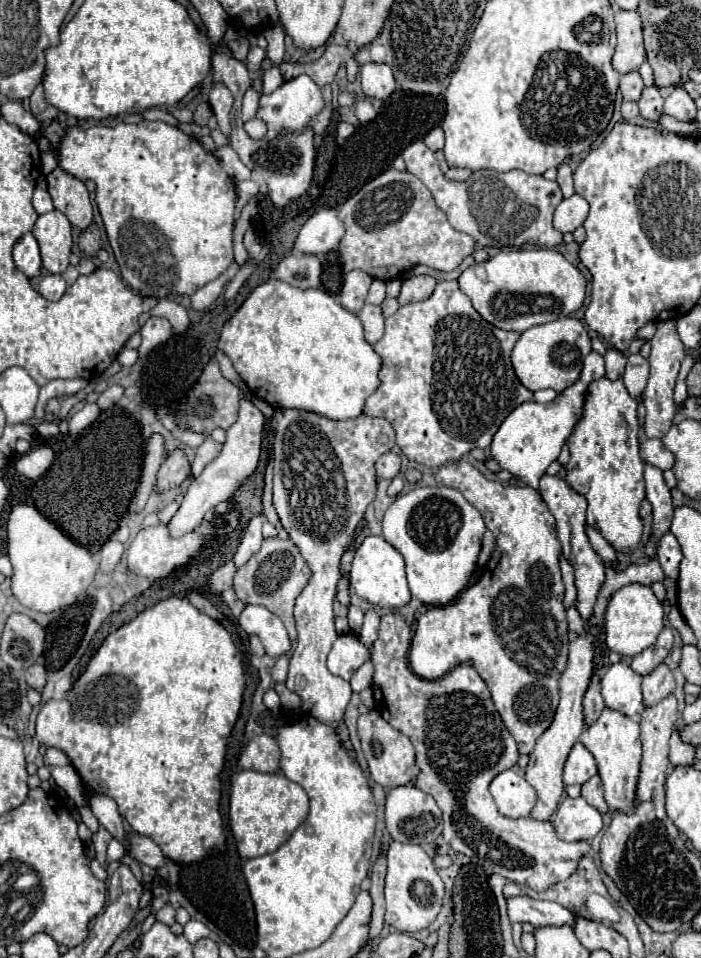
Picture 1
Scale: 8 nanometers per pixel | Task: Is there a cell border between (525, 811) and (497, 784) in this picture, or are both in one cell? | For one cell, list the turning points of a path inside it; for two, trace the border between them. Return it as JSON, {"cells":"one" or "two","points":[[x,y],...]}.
{"cells":"one","points":[[510,792],[506,784]]}

